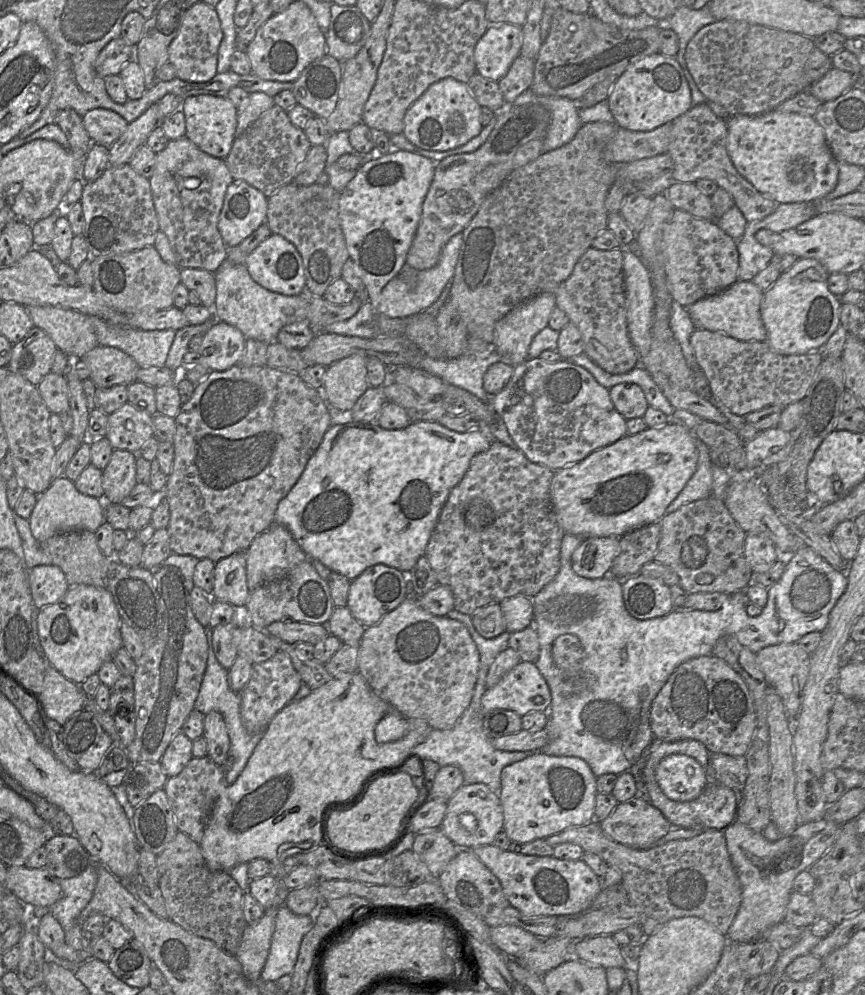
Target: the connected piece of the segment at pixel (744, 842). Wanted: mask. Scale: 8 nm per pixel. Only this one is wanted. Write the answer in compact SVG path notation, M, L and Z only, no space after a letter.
M821 818L800 823L791 835L776 841L768 841L762 833L737 820L724 829L727 850L741 884L740 908L726 935L729 941L750 943L761 940L765 930L784 920L794 879L829 850L839 826Z

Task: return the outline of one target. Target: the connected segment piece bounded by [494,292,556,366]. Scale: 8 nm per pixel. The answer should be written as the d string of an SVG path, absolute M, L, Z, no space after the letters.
M541 293L516 306L496 323L494 345L502 362L515 366L529 359L531 341L548 326L555 306L554 293Z

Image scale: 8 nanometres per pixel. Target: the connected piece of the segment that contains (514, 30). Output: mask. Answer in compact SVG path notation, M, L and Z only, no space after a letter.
M489 24L474 48L476 73L494 81L504 77L522 44L521 26Z

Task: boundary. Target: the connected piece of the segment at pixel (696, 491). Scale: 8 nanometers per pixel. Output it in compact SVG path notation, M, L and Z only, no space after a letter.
M696 438L698 450L697 468L688 480L678 496L668 505L666 513L669 514L682 505L692 501L704 499L712 495L712 462L709 455L709 447Z

